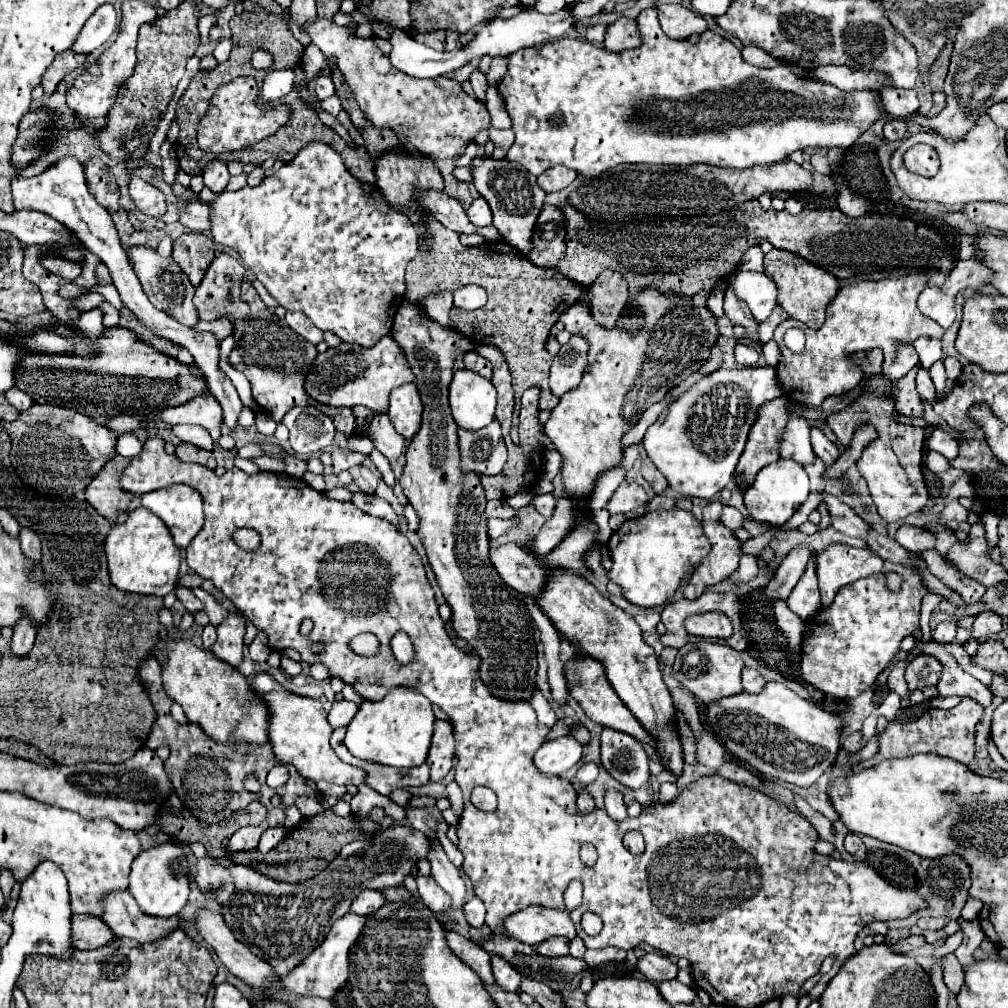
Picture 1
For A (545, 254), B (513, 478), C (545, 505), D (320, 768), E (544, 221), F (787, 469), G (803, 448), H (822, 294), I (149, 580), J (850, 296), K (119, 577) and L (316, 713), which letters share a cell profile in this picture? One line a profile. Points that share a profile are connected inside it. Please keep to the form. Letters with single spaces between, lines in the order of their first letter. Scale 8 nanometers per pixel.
A E
B
C
D L
F
G
H
I K
J

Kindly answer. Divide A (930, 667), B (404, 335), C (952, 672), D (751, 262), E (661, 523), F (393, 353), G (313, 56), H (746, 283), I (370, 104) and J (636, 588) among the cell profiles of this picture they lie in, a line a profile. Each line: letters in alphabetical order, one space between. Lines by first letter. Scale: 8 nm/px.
A
B
C
D
E J
F
G
H
I

